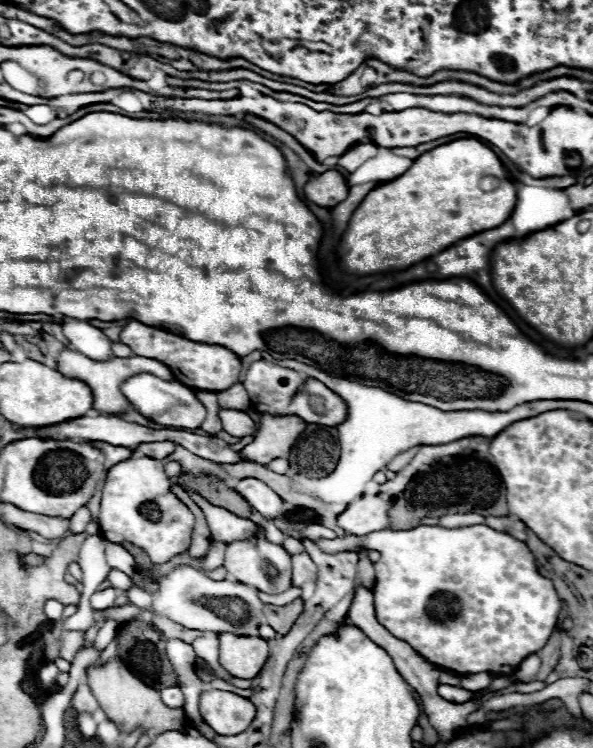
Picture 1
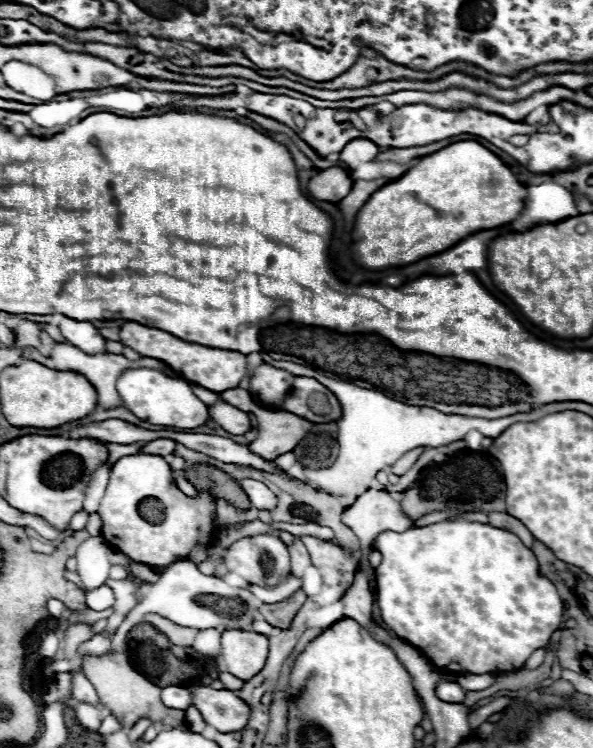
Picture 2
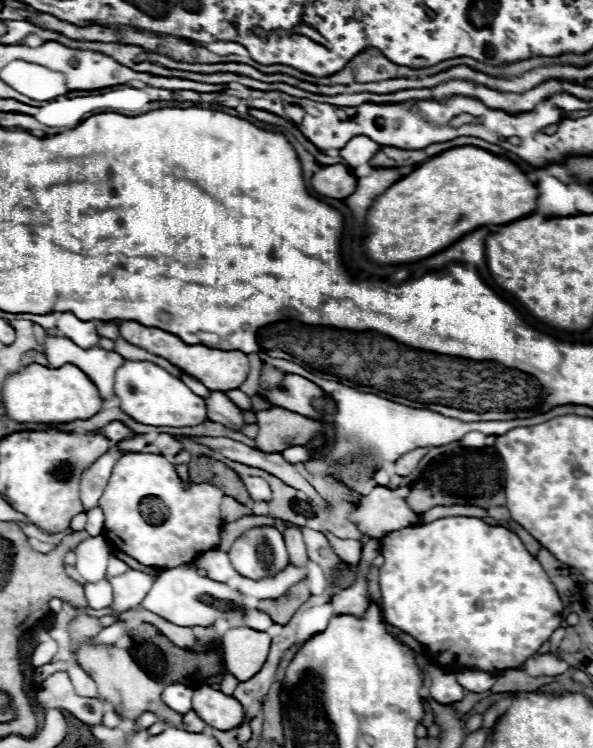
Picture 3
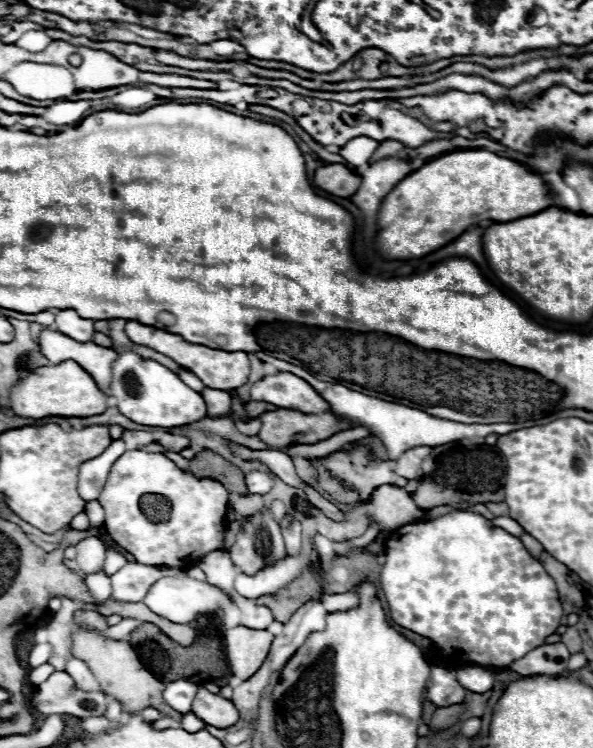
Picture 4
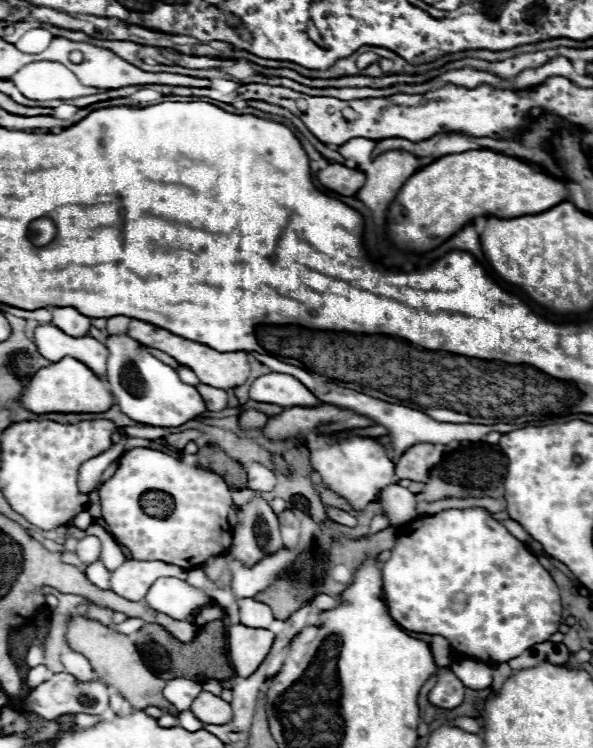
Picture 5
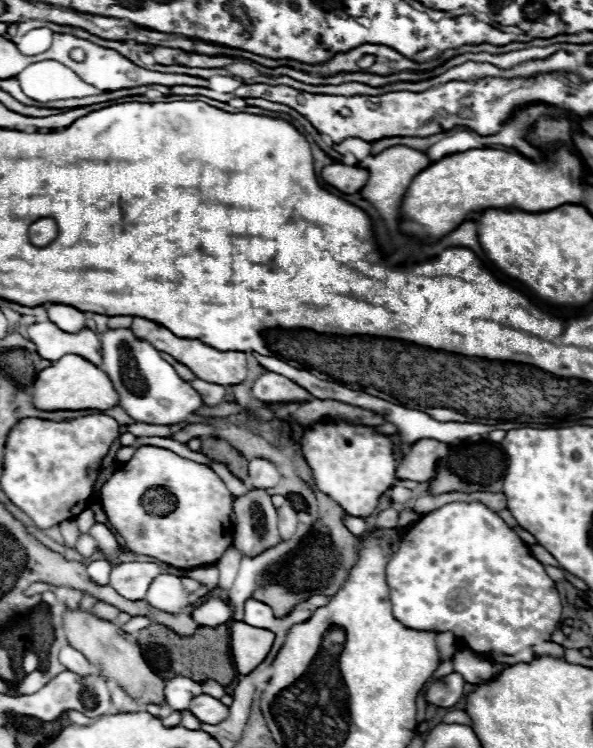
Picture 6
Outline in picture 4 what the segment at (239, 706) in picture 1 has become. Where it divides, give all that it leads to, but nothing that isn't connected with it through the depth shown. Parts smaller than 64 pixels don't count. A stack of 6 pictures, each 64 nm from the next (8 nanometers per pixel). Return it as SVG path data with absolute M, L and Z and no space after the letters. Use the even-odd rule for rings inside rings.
M198 688L192 702L192 712L208 726L234 726L236 718L240 718L236 706L232 706L232 700L212 694L206 688Z

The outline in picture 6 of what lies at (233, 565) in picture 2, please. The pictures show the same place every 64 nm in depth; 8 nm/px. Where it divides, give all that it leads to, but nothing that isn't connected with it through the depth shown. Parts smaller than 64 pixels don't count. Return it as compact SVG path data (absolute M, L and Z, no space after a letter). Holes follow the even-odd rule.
M254 488L234 500L234 548L242 556L258 556L280 542L278 516L266 490Z

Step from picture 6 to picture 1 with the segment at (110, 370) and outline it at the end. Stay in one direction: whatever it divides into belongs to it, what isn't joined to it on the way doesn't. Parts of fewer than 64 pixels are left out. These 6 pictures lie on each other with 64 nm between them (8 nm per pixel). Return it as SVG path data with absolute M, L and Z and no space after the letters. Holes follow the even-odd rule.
M136 374L122 384L122 392L130 400L134 410L138 410L142 416L146 416L158 424L164 424L164 426L192 430L192 428L198 428L206 418L206 408L200 404L194 390L180 382L166 382L152 374Z

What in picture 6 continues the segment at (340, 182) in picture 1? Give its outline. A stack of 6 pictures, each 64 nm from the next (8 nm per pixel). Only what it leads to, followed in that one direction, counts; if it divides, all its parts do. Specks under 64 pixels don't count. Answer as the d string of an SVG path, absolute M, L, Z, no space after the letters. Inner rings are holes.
M330 164L322 168L322 180L334 186L344 194L356 194L364 188L368 180L368 170L358 166L344 166L344 164Z

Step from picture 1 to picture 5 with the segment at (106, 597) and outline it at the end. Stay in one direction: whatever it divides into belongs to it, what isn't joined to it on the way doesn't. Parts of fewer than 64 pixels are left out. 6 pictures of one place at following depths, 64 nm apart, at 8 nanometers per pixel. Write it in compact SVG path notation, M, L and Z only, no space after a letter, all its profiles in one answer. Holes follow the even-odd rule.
M94 562L92 566L86 568L86 578L100 590L110 588L110 572L104 568L102 562Z

